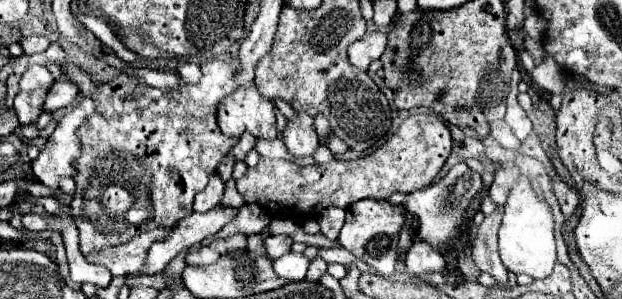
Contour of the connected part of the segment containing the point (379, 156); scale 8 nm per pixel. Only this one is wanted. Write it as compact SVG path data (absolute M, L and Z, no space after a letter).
M413 114L403 124L399 130L373 154L365 158L355 158L355 160L331 160L329 164L313 164L313 166L297 166L287 160L271 160L271 158L259 158L259 164L255 168L247 168L245 176L237 180L237 190L245 198L247 204L259 204L265 210L289 210L289 212L299 212L299 214L317 214L329 206L335 208L349 208L351 204L373 198L373 200L385 200L395 192L409 194L413 190L429 186L445 160L451 154L451 134L449 128L441 122L439 116L435 114Z

